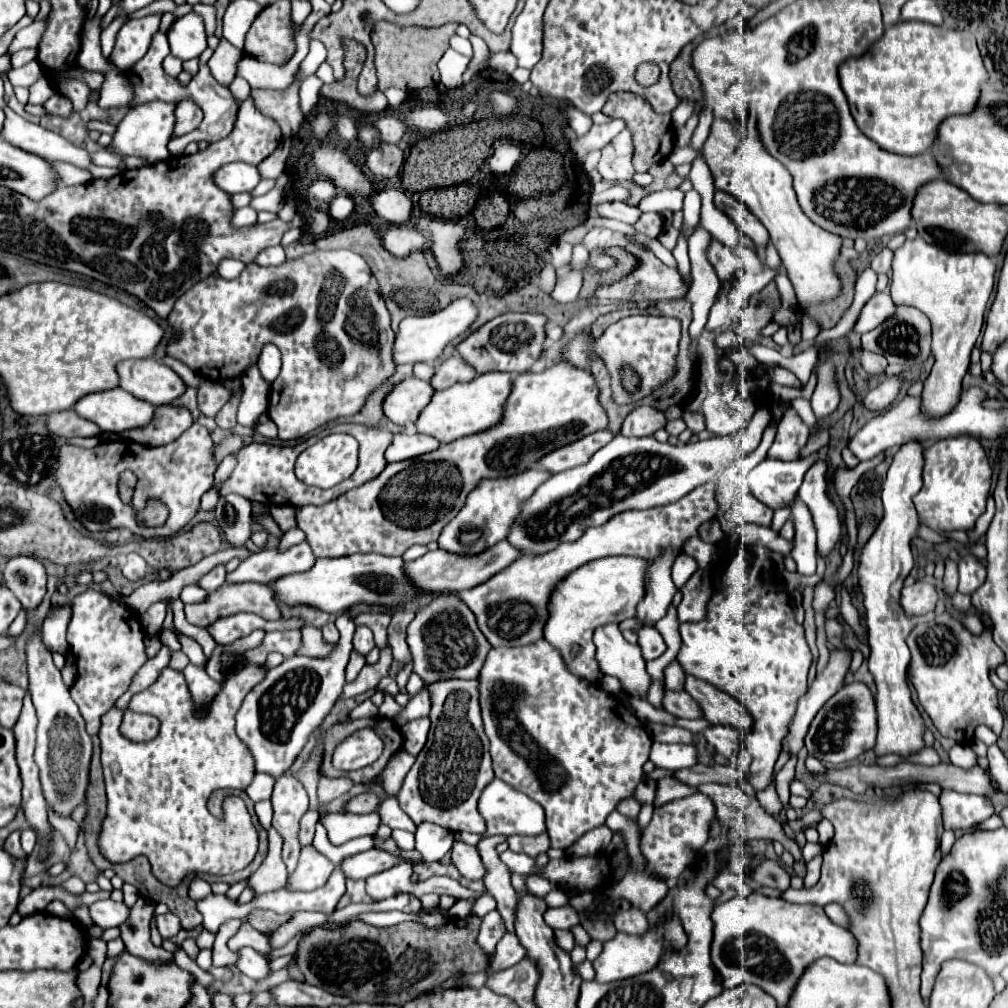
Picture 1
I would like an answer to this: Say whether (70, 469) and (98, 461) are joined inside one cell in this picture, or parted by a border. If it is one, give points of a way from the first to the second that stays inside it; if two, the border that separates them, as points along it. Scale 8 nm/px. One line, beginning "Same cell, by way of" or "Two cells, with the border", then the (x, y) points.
Same cell, by way of (83, 463)

